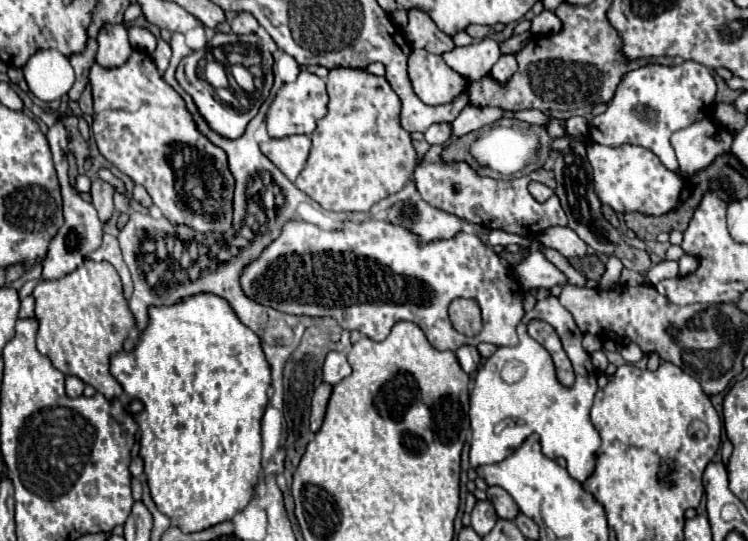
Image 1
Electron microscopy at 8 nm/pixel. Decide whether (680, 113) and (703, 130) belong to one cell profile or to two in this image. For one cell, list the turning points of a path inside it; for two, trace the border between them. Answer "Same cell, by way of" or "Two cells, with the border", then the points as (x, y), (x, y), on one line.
Two cells, with the border (679, 172), (679, 163), (674, 148), (670, 143), (672, 133), (711, 117)

